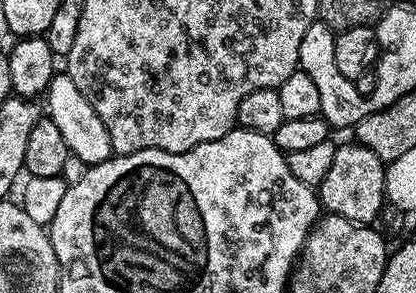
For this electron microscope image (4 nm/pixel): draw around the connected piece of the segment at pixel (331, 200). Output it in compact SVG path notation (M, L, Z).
M358 144L336 145L333 165L317 188L320 207L328 214L340 214L350 222L371 224L385 207L387 166L369 148Z

